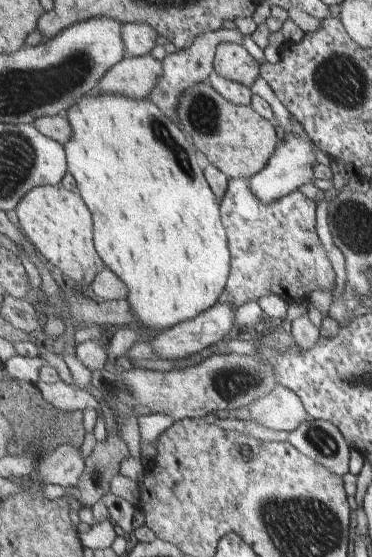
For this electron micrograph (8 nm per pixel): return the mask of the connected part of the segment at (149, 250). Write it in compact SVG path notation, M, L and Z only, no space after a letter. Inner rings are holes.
M92 91L75 103L65 113L69 125L73 129L71 141L65 143L68 171L71 172L78 183L78 191L83 196L87 207L90 207L94 215L94 243L98 248L107 268L112 269L127 283L129 297L126 299L131 303L131 309L137 317L137 321L143 325L143 329L149 329L154 333L161 332L175 327L179 323L189 321L211 309L215 304L220 303L225 296L226 287L231 275L231 251L230 240L227 237L226 225L223 223L222 203L215 195L210 181L204 171L203 157L199 157L198 147L186 134L184 128L167 117L157 103L151 99L133 99L131 95L113 95L113 93L100 93Z

